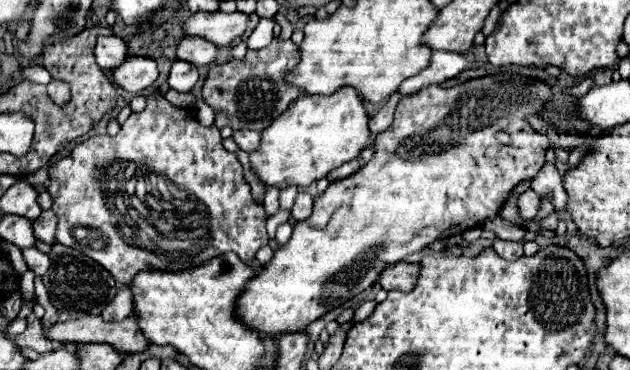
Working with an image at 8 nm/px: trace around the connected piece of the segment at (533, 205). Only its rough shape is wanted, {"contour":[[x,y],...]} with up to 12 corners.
{"contour":[[532,189],[518,197],[516,207],[522,219],[532,219],[540,197]]}

